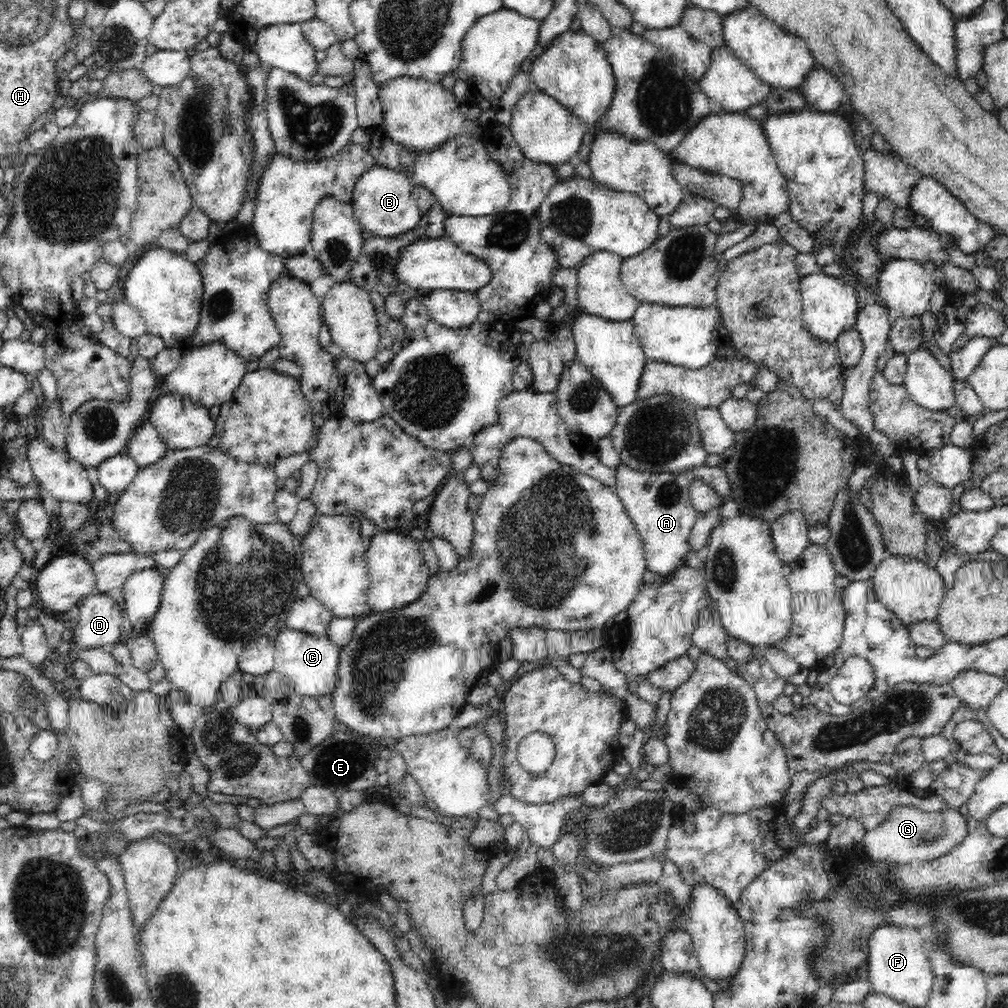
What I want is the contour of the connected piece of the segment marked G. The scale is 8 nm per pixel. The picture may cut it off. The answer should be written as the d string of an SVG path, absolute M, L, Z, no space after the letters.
M893 807L888 818L872 831L867 831L860 849L872 861L906 864L914 861L926 862L944 856L968 835L966 817L958 809L946 808L936 812L924 812L919 808Z

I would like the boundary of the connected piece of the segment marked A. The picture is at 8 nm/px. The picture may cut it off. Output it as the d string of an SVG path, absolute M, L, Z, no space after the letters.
M624 463L616 470L614 490L640 533L647 568L654 574L669 575L683 564L682 558L690 551L688 538L699 518L689 496L690 480L683 471L655 474L634 470Z

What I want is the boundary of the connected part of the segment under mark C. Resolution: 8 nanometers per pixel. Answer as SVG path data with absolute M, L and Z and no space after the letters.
M284 630L274 633L275 665L274 670L286 676L297 693L317 698L332 694L335 689L335 676L339 665L340 647L327 636L314 636L298 630Z

